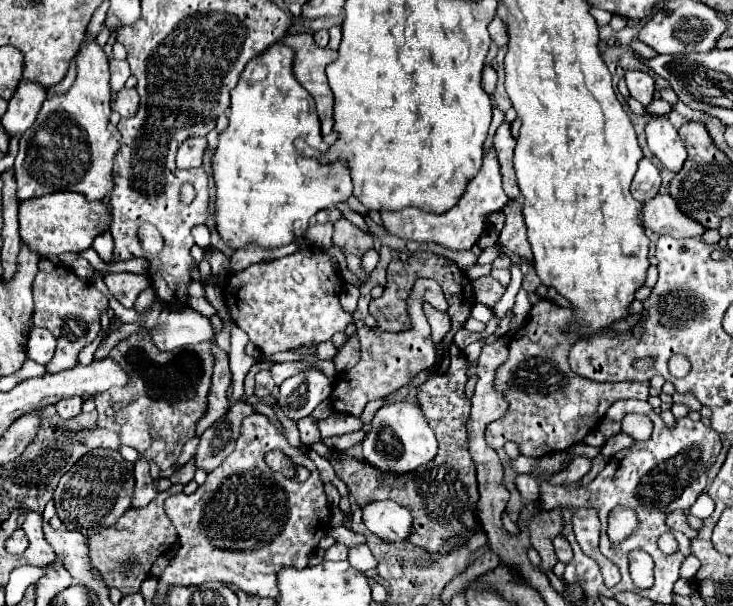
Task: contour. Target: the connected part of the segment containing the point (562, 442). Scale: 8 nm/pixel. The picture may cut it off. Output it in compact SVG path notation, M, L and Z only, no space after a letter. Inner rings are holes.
M539 300L531 308L529 318L523 324L523 328L509 342L509 358L497 368L497 374L495 374L495 390L503 394L509 408L503 418L499 418L487 426L485 438L491 448L495 448L495 450L503 448L503 444L507 440L511 440L519 446L519 452L523 456L533 456L533 458L541 458L541 456L545 456L549 452L557 452L557 450L567 450L567 448L583 442L583 438L599 426L599 422L603 420L605 412L609 410L609 406L613 402L627 400L627 398L647 400L649 382L605 382L605 384L601 384L601 382L589 382L587 378L573 374L567 364L567 356L569 356L569 348L577 340L577 334L561 332L563 328L569 326L567 322L571 322L569 308L561 308L549 300Z

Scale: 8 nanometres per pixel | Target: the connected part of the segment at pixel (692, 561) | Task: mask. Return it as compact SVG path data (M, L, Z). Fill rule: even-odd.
M691 554L689 558L685 558L685 562L681 566L681 578L689 578L691 580L697 574L697 570L699 570L699 560Z

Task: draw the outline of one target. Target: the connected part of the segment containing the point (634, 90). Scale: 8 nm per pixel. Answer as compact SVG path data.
M639 70L627 72L625 74L625 82L627 82L631 98L635 98L637 102L641 102L643 106L647 106L653 100L655 82L653 82L653 78L647 72L639 72Z

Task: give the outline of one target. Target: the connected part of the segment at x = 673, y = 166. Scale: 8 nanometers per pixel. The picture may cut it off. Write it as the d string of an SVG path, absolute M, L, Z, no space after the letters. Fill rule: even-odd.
M649 116L645 134L649 150L661 160L667 170L677 174L687 160L687 150L673 124L669 124L665 116Z

